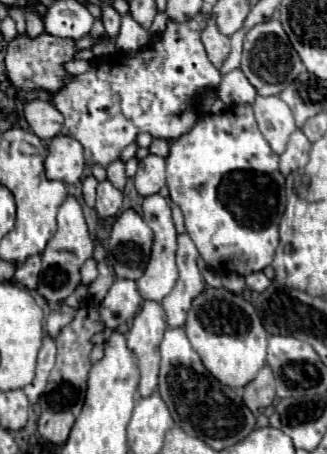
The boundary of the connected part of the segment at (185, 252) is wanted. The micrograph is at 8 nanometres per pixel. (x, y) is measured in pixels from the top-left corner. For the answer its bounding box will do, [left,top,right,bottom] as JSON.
[162,234,204,326]

